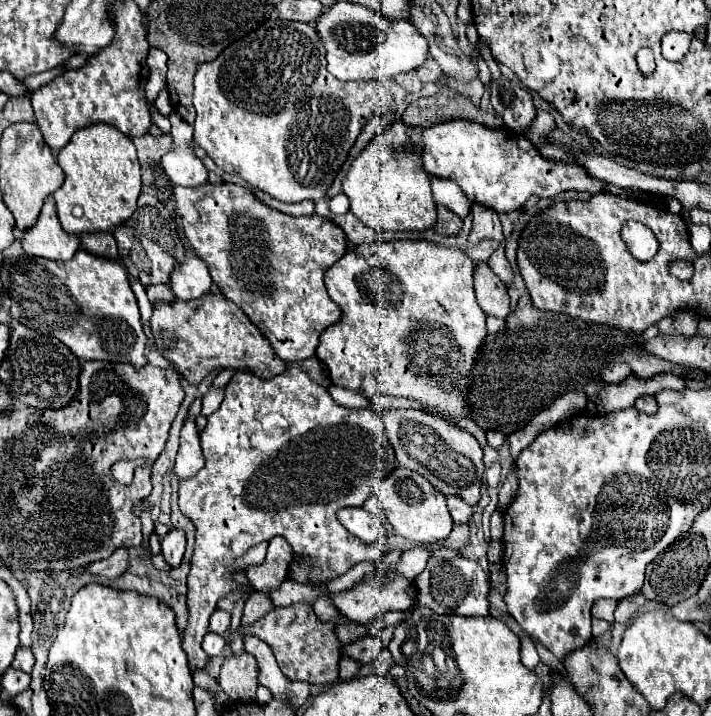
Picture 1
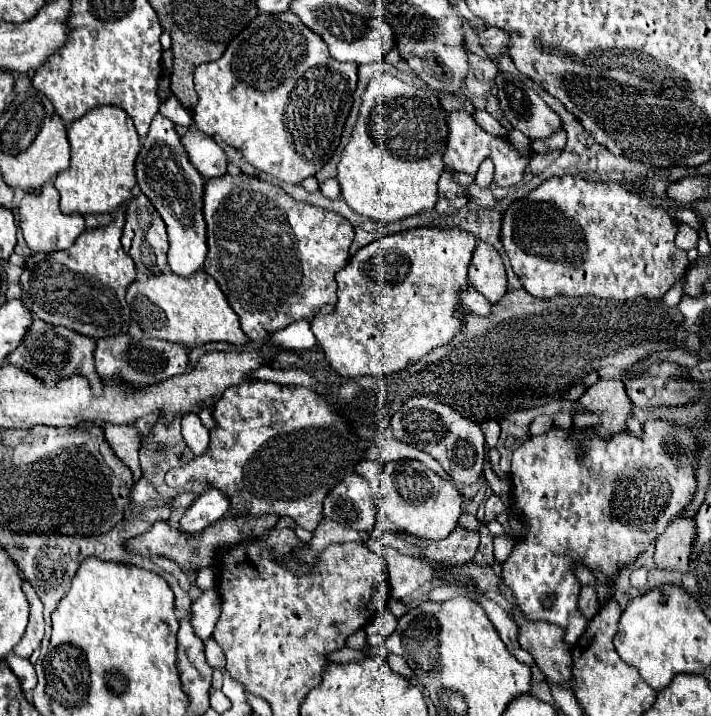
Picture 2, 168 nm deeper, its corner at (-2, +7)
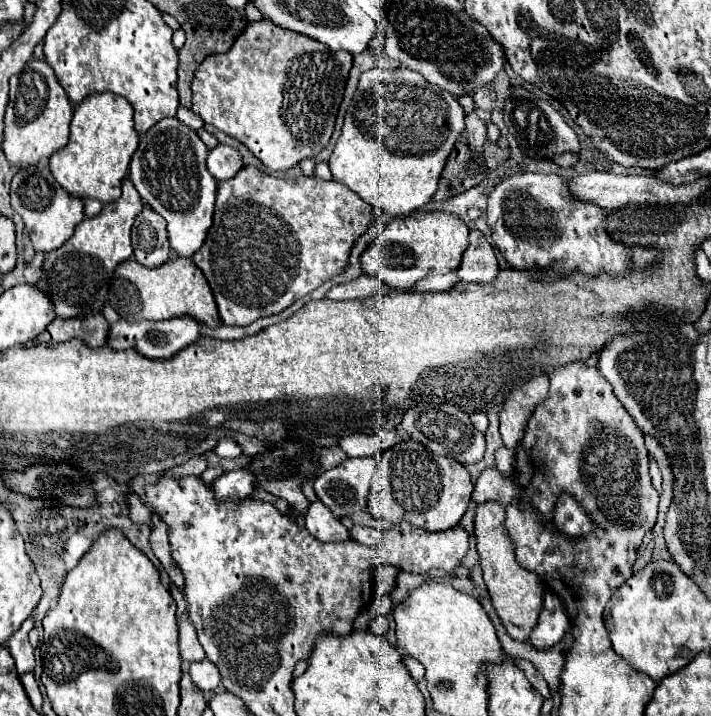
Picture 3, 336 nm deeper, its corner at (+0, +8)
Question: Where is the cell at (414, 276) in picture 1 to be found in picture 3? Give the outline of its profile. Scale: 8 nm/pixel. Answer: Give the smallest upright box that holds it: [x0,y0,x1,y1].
[361,211,467,293]

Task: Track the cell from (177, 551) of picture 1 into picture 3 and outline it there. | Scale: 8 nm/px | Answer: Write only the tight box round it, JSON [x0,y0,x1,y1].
[213,469,255,501]

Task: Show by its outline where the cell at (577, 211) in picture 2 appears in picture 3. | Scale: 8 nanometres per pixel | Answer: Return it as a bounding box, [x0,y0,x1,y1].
[487,173,657,275]

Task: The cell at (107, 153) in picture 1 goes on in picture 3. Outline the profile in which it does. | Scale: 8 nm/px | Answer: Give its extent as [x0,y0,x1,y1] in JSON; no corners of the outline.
[49,91,139,203]

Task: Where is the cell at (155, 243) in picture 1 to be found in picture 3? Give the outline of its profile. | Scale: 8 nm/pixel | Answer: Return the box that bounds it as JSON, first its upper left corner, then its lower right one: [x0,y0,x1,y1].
[131,203,171,267]

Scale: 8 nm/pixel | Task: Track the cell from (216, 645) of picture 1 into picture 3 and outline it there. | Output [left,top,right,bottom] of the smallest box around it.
[189,659,221,693]

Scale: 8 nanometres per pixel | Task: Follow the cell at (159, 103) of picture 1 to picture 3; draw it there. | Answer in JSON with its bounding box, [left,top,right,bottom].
[129,117,217,257]

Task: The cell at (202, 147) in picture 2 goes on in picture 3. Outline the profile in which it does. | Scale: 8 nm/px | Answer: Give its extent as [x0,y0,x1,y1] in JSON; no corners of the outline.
[207,145,243,181]

